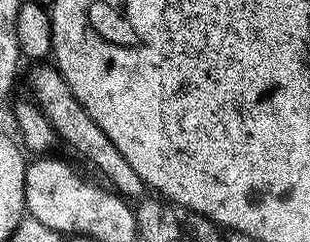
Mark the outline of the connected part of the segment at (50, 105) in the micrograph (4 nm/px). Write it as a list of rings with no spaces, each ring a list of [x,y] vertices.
[[[49,63],[33,67],[29,73],[29,93],[33,104],[40,107],[45,118],[51,123],[58,142],[62,146],[70,145],[83,160],[90,161],[110,181],[105,180],[114,193],[120,194],[125,199],[132,199],[131,197],[141,199],[146,196],[147,186],[143,178],[135,171],[135,167],[131,167],[131,163],[127,163],[127,159],[123,159],[123,151],[119,151],[119,147],[115,147],[115,143],[107,139],[103,127],[99,127],[99,123],[95,123],[95,119],[87,115],[83,103],[75,99],[71,87],[67,87],[67,79],[63,79],[63,75],[56,67]]]

